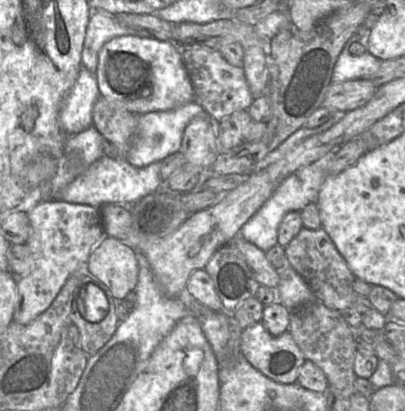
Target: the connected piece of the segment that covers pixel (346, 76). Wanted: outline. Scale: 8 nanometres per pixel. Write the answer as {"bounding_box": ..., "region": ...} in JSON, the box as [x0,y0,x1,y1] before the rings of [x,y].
{"bounding_box":[332,34,382,83],"region":[[[352,34],[346,41],[335,63],[332,82],[340,83],[356,79],[367,79],[374,74],[382,64],[382,60],[369,52],[354,56],[349,52],[350,45],[359,39],[359,34]]]}

